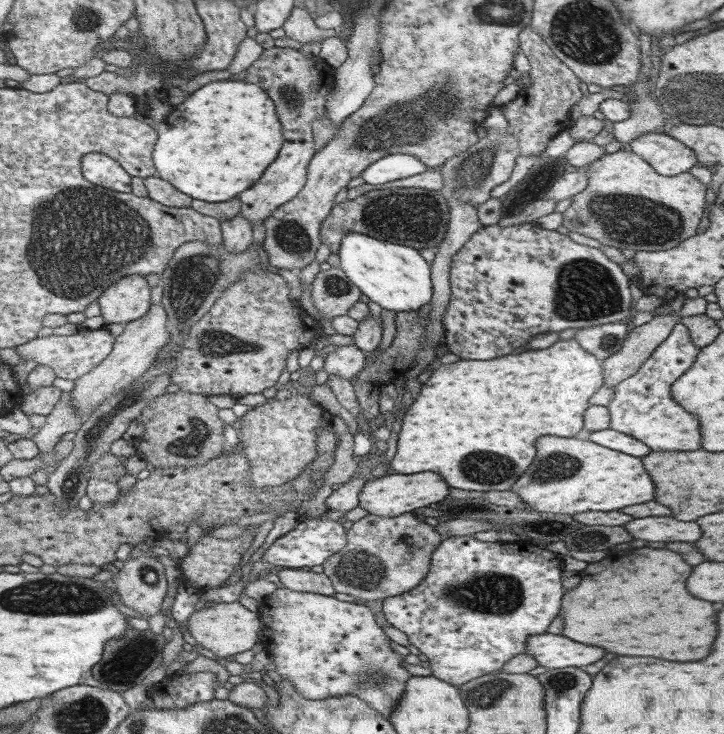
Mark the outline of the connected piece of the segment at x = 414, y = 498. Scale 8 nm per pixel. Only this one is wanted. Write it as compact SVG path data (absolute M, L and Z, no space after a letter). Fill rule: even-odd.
M421 472L414 475L392 473L365 481L359 490L358 506L375 516L399 516L405 512L412 513L415 508L439 502L447 496L450 486L441 480L435 472Z

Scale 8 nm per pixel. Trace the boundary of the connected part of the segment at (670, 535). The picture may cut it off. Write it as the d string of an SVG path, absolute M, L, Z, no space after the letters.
M669 516L632 518L623 527L633 538L647 542L695 542L701 536L695 522L677 522Z

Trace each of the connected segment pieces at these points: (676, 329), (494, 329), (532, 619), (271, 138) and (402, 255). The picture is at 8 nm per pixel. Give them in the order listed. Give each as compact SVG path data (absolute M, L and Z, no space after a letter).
M680 322L673 325L667 338L654 348L650 358L644 360L637 372L616 384L606 409L610 416L609 429L631 436L649 446L653 452L667 450L697 450L701 436L697 418L685 412L669 396L669 386L679 378L695 360L697 348L693 346L689 329Z
M506 221L498 225L482 226L482 228L479 228L451 256L448 281L450 293L448 303L444 306L441 317L441 324L444 328L443 344L448 348L448 352L459 356L459 358L465 358L465 360L477 360L477 358L479 360L491 360L491 358L499 358L499 356L511 354L511 352L515 352L521 344L525 344L535 334L539 335L546 332L558 333L561 330L565 330L565 328L580 329L606 323L623 322L623 318L627 318L629 308L631 308L631 296L629 296L629 290L627 290L629 286L625 286L625 274L619 270L617 263L609 261L597 248L575 244L575 242L571 242L567 238L567 235L553 230L543 230L543 228L540 228L535 223L519 224Z
M471 535L446 537L434 548L430 571L417 587L382 599L384 618L407 636L408 644L427 657L425 665L431 669L431 675L447 684L461 685L483 674L498 672L504 662L525 652L530 636L545 633L559 612L559 598L563 594L561 560L549 551L543 550L541 554L543 556L533 556L515 543L482 542Z
M232 77L225 81L211 82L195 90L181 104L171 107L170 113L157 126L158 143L154 150L157 176L169 182L189 198L205 202L225 202L249 188L263 170L275 160L281 144L281 124L275 116L273 104L267 94L255 84Z
M349 232L341 240L336 254L339 257L338 267L346 278L361 294L385 310L394 310L396 313L417 311L419 306L429 302L433 294L432 280L429 280L429 264L413 248L375 240L363 236L362 233Z

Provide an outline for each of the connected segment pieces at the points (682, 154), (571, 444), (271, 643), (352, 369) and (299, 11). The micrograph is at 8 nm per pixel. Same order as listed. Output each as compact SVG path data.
M663 132L643 134L629 142L629 146L627 150L642 157L661 176L675 176L687 172L698 161L695 160L693 149Z
M543 436L543 440L539 440L539 460L519 476L519 482L511 487L511 491L521 498L526 510L572 517L589 510L609 512L649 502L655 488L639 458L604 448L586 438Z
M279 586L260 601L258 611L264 626L263 650L277 666L276 673L293 682L295 691L301 696L309 700L325 700L330 697L361 698L384 717L390 714L393 706L402 698L405 682L411 678L405 668L407 660L403 660L404 656L389 648L391 636L387 636L387 628L379 624L379 616L375 616L374 607L339 601L319 593L295 592Z
M351 344L338 346L333 352L327 353L322 368L328 375L340 376L349 381L358 374L364 364L363 351Z
M293 8L282 25L284 36L301 43L315 42L319 39L333 37L336 30L319 30L314 24L314 15L308 14L304 8Z

